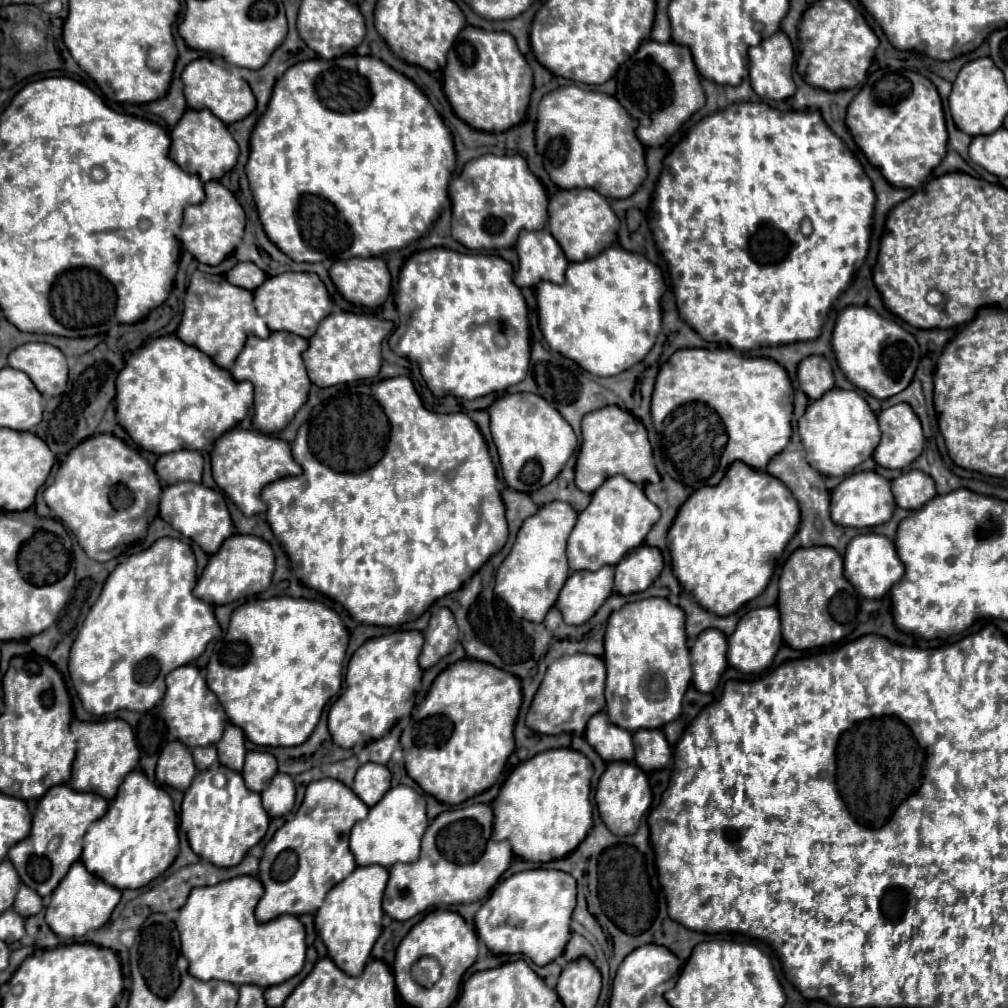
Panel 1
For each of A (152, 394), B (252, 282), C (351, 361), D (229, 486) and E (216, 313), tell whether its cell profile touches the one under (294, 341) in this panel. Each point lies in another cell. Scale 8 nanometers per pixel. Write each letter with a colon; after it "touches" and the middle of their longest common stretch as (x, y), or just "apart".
A: touches (250, 383)
B: apart
C: touches (304, 364)
D: touches (263, 431)
E: touches (245, 343)

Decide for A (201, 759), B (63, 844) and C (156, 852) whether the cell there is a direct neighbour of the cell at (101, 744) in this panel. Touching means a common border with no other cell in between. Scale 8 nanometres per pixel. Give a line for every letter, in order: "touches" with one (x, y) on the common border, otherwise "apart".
A: apart
B: touches (88, 791)
C: touches (121, 783)

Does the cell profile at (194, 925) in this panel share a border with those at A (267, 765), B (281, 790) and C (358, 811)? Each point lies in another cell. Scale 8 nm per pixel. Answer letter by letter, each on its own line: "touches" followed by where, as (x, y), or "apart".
A: apart
B: apart
C: touches (258, 902)

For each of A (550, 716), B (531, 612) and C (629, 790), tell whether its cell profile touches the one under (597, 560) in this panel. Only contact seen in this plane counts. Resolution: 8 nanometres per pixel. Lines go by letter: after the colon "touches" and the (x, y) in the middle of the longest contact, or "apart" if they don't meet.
A: apart
B: touches (567, 541)
C: apart

